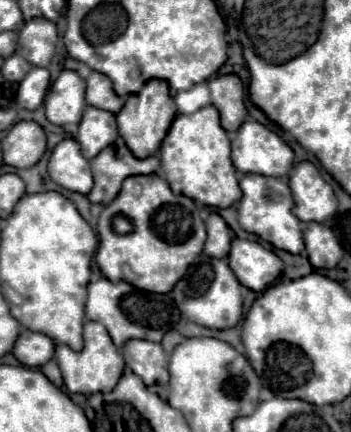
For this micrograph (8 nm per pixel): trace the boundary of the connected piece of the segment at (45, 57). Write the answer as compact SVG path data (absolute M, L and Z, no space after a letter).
M43 17L31 19L19 31L21 55L37 67L47 67L51 63L55 43L57 43L57 27L49 19Z

